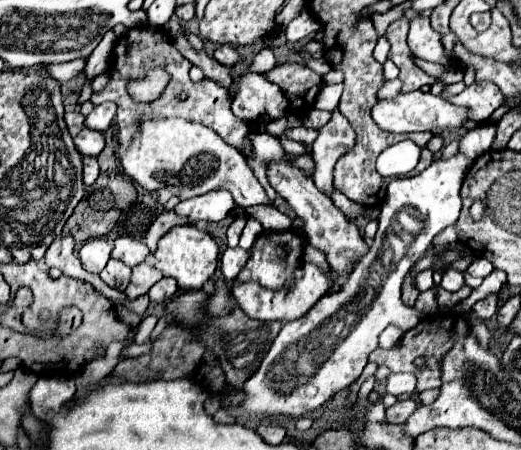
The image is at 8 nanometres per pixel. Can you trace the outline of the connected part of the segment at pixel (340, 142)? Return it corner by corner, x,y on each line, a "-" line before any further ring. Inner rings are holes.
336,109
332,119
318,131
318,139
312,143
312,157
316,161
314,185
332,197
334,193
334,165
354,145
356,133
348,119

